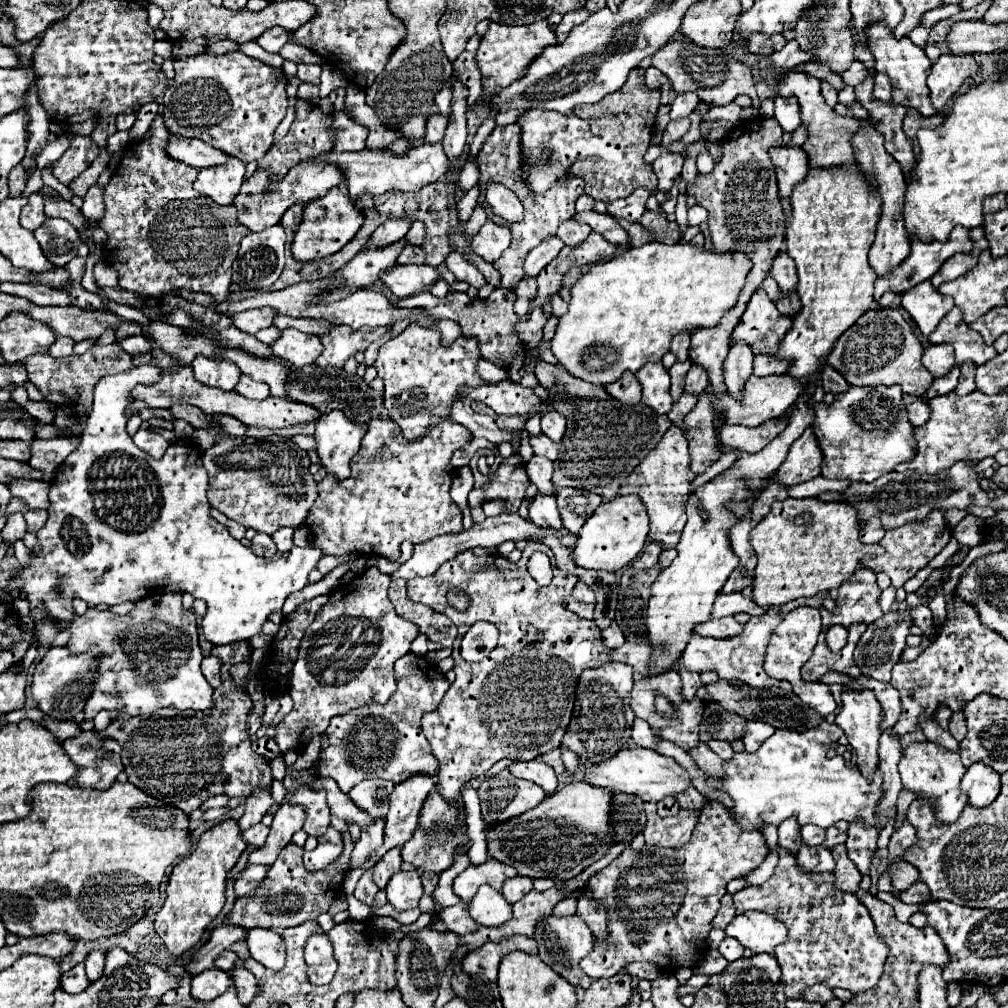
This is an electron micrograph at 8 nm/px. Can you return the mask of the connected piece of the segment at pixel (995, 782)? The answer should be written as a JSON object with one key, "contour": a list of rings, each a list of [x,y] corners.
{"contour":[[[972,764],[960,782],[960,790],[968,796],[968,804],[984,808],[992,804],[1000,792],[1000,774],[984,764]]]}

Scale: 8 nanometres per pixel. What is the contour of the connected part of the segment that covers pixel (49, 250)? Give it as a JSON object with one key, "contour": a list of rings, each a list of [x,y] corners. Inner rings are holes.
{"contour":[[[46,218],[36,230],[36,240],[40,242],[48,260],[62,268],[76,256],[80,234],[62,218]]]}

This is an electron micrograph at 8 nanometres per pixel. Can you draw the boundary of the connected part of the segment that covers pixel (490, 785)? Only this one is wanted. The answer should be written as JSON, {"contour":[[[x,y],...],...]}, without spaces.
{"contour":[[[508,770],[498,776],[484,778],[478,788],[478,796],[486,824],[496,824],[496,820],[518,816],[538,806],[546,798],[544,790],[538,784],[514,778],[512,774],[508,774]]]}

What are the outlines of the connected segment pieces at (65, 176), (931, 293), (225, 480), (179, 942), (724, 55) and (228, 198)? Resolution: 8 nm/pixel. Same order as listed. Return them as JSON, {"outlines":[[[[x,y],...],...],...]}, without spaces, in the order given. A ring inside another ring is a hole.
{"outlines":[[[[74,136],[62,158],[54,162],[52,172],[62,184],[70,184],[94,162],[98,152],[100,148],[90,136]]],[[[920,282],[916,288],[904,294],[902,306],[914,318],[922,334],[930,336],[940,320],[954,308],[954,300],[940,294],[930,282]]],[[[222,436],[204,452],[204,468],[210,476],[208,500],[230,520],[254,528],[256,532],[274,534],[282,526],[298,528],[316,502],[318,482],[310,474],[308,452],[298,448],[292,438],[276,436],[276,452],[248,448],[242,438]]],[[[226,820],[204,832],[194,852],[174,866],[166,886],[166,902],[154,920],[156,934],[162,938],[172,956],[182,956],[192,950],[200,942],[208,924],[220,914],[226,902],[226,876],[238,862],[244,848],[246,842],[240,836],[240,828],[236,828],[236,820]]],[[[668,42],[660,48],[660,52],[652,56],[652,66],[668,76],[676,92],[694,92],[706,104],[728,104],[738,94],[748,94],[750,98],[756,98],[752,72],[734,48],[716,50],[692,42]]],[[[232,158],[224,166],[202,168],[194,182],[194,190],[198,190],[204,196],[210,196],[216,204],[232,204],[242,182],[244,162]]]]}

